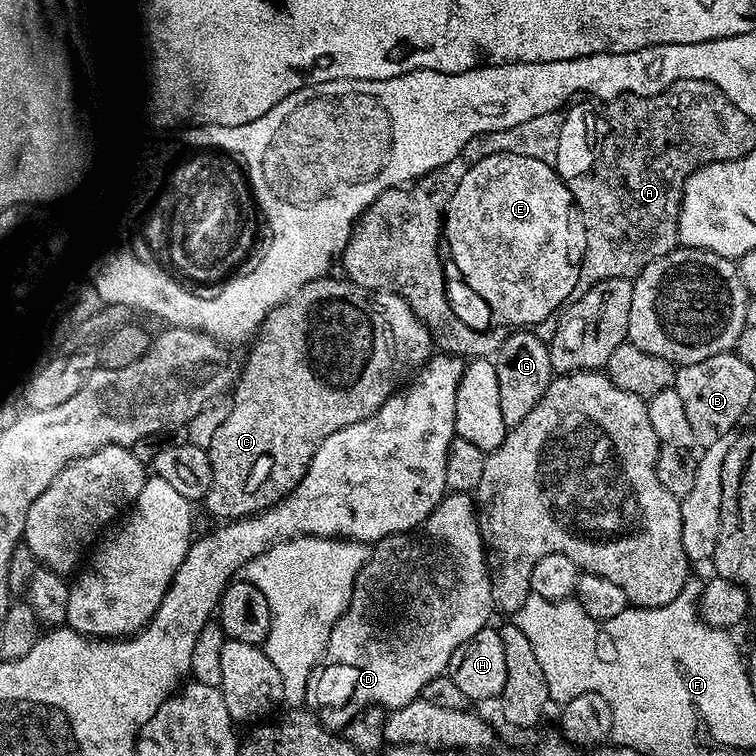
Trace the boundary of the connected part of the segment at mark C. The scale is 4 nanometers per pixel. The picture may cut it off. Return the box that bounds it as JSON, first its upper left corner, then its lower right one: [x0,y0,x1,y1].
[206,278,434,518]

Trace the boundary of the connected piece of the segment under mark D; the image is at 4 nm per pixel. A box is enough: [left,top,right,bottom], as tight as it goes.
[306,492,494,730]

